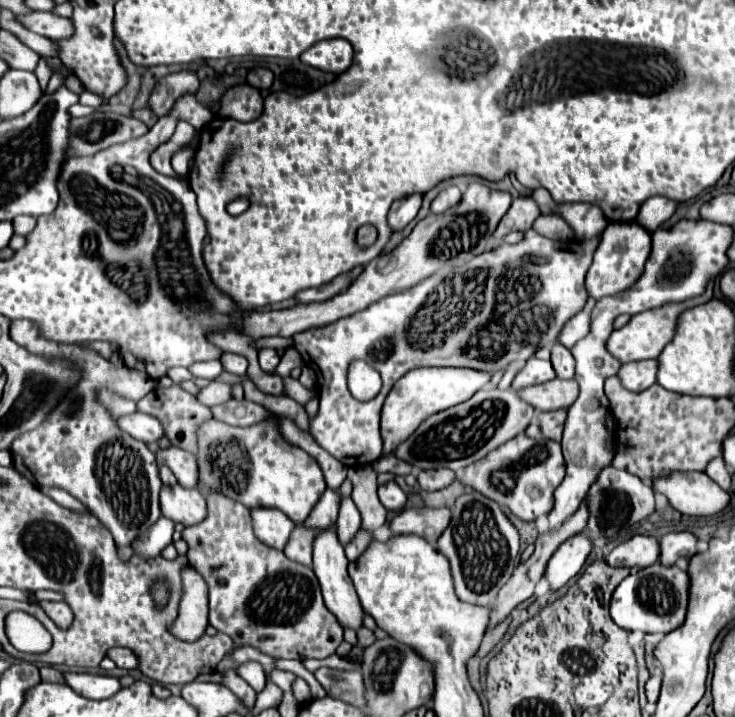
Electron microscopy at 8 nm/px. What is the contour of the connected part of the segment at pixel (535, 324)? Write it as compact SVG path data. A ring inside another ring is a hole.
M530 228L524 232L524 238L518 244L502 244L496 250L474 256L474 260L480 258L482 262L476 262L468 270L482 272L462 274L460 268L456 268L454 274L458 274L458 282L452 282L450 296L440 298L436 278L428 278L410 290L390 294L360 312L336 320L330 326L296 334L294 346L300 350L304 362L316 372L320 392L320 410L314 420L310 420L308 432L328 454L332 454L348 468L376 462L382 456L380 408L386 394L400 376L420 366L466 366L472 370L494 374L498 370L504 370L514 360L528 360L538 348L554 344L564 322L574 316L588 298L584 290L584 276L590 268L596 246L598 240L590 240L586 244L572 240L556 242ZM356 358L366 360L370 366L382 372L382 390L370 402L354 400L346 386L346 368Z

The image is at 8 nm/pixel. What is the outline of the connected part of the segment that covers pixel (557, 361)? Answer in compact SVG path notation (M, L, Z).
M562 344L552 346L552 366L558 378L562 380L574 378L574 358L566 346Z

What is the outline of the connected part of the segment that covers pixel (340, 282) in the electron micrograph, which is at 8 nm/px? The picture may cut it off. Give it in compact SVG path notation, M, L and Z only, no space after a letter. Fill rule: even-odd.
M362 266L354 268L354 272L348 272L346 276L338 276L338 280L334 280L334 282L330 282L330 284L324 284L324 286L320 286L320 288L302 290L302 292L298 292L298 294L294 296L294 300L296 300L298 304L326 302L326 300L330 300L332 296L336 296L338 292L342 292L342 290L352 282L352 278L356 278L360 272L362 272Z

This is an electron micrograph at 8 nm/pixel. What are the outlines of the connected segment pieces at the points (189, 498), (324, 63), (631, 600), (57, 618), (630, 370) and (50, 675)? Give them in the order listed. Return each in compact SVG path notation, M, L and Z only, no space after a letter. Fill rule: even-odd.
M180 484L162 486L160 492L162 516L186 526L198 524L206 516L206 500L198 490L182 488Z
M332 38L332 40L322 40L302 52L300 60L308 66L314 66L324 72L334 72L340 74L350 68L352 64L352 46L342 40L342 38Z
M656 562L648 568L632 572L618 584L610 600L610 616L620 628L628 632L640 630L640 632L668 634L680 628L680 624L684 622L688 606L688 590L690 590L688 572L676 566L664 566Z
M40 602L44 612L56 622L58 628L70 628L74 622L74 612L66 602Z
M644 360L638 364L624 364L618 374L620 384L630 392L642 392L650 388L656 380L656 360Z
M44 666L44 668L40 668L40 676L42 676L42 682L64 682L64 676L62 676L62 672L58 672L58 670L54 670L52 666Z

